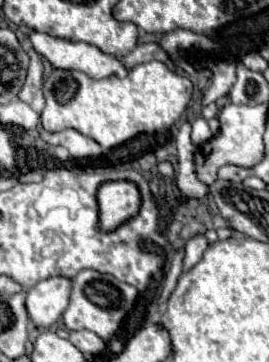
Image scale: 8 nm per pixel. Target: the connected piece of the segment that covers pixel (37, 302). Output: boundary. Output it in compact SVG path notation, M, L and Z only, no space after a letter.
M59 275L53 279L43 279L27 291L27 311L39 329L51 327L59 321L69 305L69 287L71 279Z

